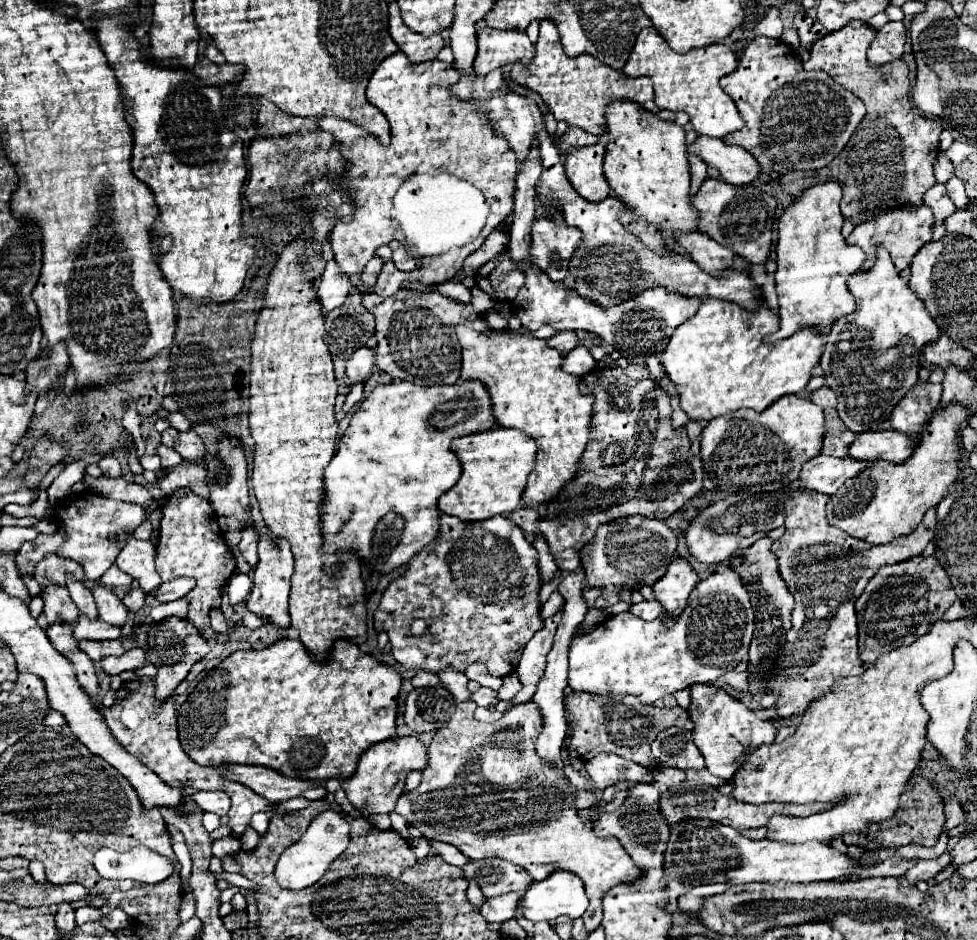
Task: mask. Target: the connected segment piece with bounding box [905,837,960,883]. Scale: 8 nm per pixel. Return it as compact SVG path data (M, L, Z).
M960 837L950 838L947 849L941 857L931 859L931 861L919 861L915 867L911 867L911 869L907 871L905 877L907 877L909 881L913 881L913 883L917 883L917 881L931 881L937 873L941 873L943 869L947 869L947 867L951 865L951 855L949 853L959 838Z

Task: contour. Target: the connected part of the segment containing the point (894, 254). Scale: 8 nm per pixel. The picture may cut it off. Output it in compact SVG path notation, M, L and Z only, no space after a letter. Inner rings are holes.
M919 205L917 209L913 209L913 207L891 209L891 211L885 211L883 215L879 215L875 221L867 221L867 223L861 223L859 227L855 227L853 233L847 237L847 243L859 245L867 253L867 261L865 261L863 269L871 269L875 265L875 259L877 259L875 247L881 245L889 251L889 255L895 263L895 269L903 271L911 265L911 259L917 255L917 251L931 241L931 233L933 233L931 223L933 223L933 215L931 215L931 211L927 211L925 205Z

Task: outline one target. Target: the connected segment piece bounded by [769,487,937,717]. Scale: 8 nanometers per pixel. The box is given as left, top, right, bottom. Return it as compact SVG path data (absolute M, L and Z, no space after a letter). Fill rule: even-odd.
M787 489L785 501L785 533L773 543L773 553L779 561L779 573L793 589L795 611L793 629L787 633L783 659L779 659L775 675L771 677L771 693L777 695L777 711L783 717L799 717L811 701L831 691L835 681L865 671L857 655L857 617L855 601L871 581L871 577L885 565L895 565L911 557L919 557L927 543L935 537L935 509L929 509L917 531L891 541L889 545L867 545L845 531L831 527L825 519L825 505L829 495L817 491ZM825 605L825 617L813 617L813 607Z

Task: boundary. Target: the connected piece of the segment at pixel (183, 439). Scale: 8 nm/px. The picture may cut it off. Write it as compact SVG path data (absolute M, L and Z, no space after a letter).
M185 431L185 433L179 433L179 437L175 439L175 451L185 457L187 461L203 461L205 457L205 447L203 447L203 441L201 437L195 433L195 431Z

